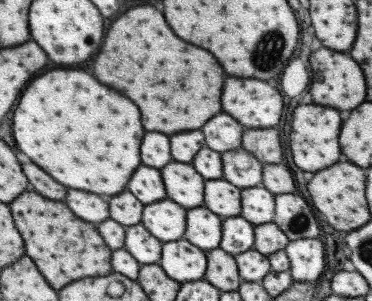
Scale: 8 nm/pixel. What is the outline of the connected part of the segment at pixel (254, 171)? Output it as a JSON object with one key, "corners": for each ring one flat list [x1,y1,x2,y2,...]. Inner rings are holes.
{"corners":[[241,148,223,152,221,162,223,162,223,180,229,184,240,189,260,186,261,166,249,152]]}

